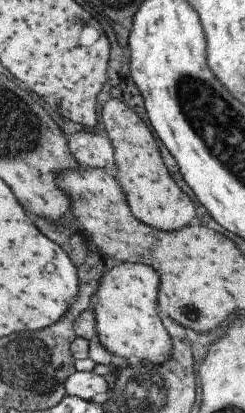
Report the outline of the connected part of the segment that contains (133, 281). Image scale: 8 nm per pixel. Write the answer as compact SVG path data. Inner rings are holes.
M121 262L102 275L94 292L96 303L91 310L95 337L106 351L130 364L140 361L160 365L168 357L171 341L157 311L158 286L159 275L141 263Z

